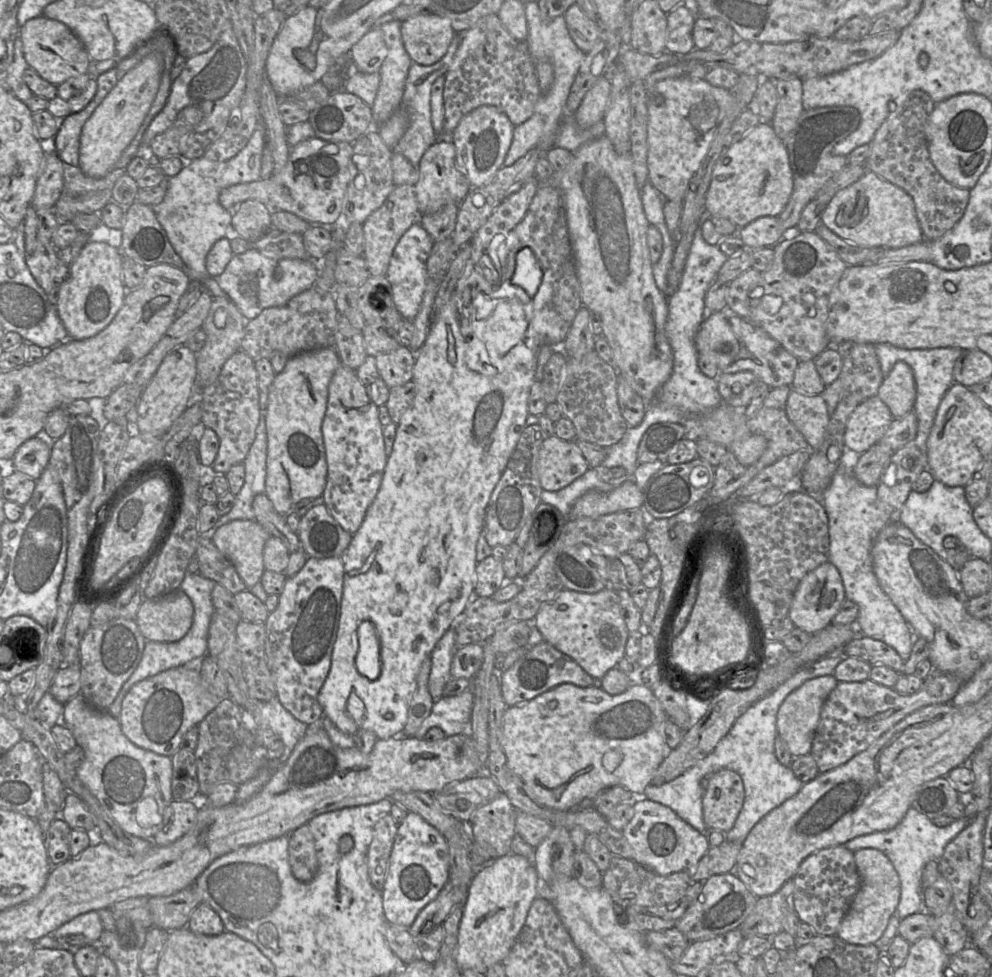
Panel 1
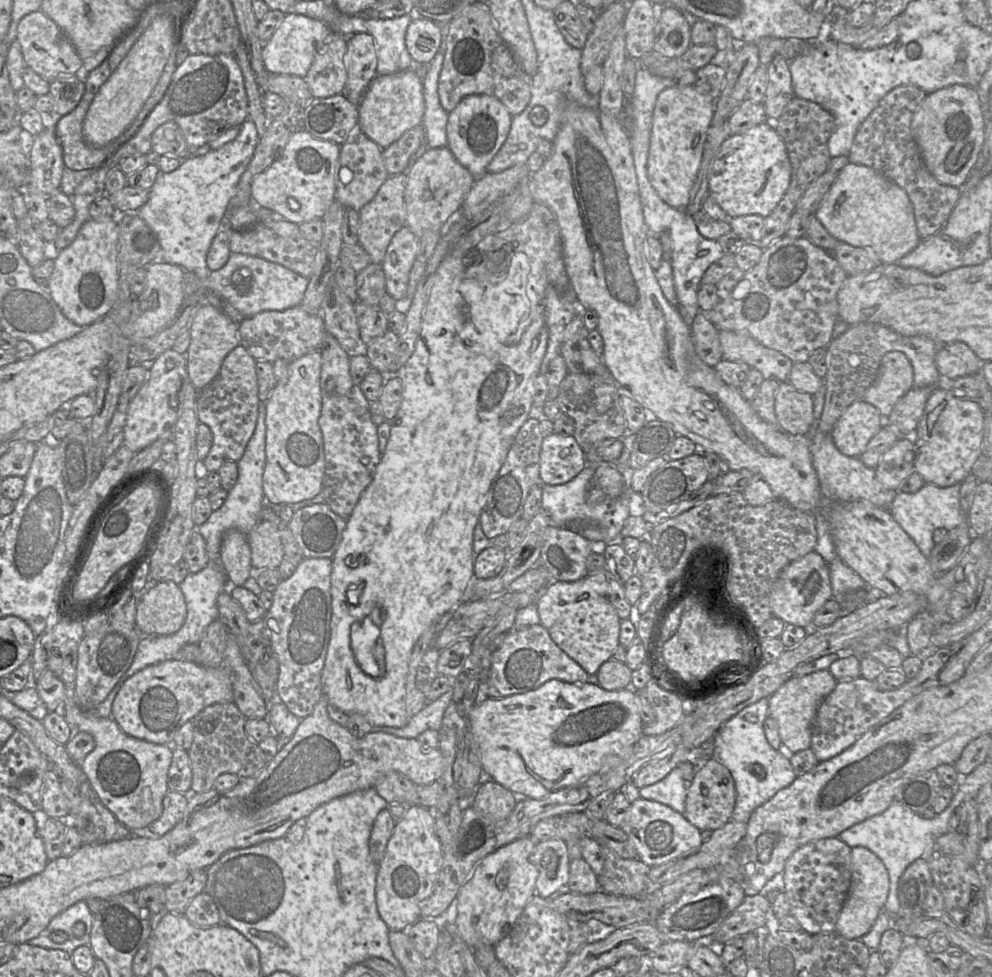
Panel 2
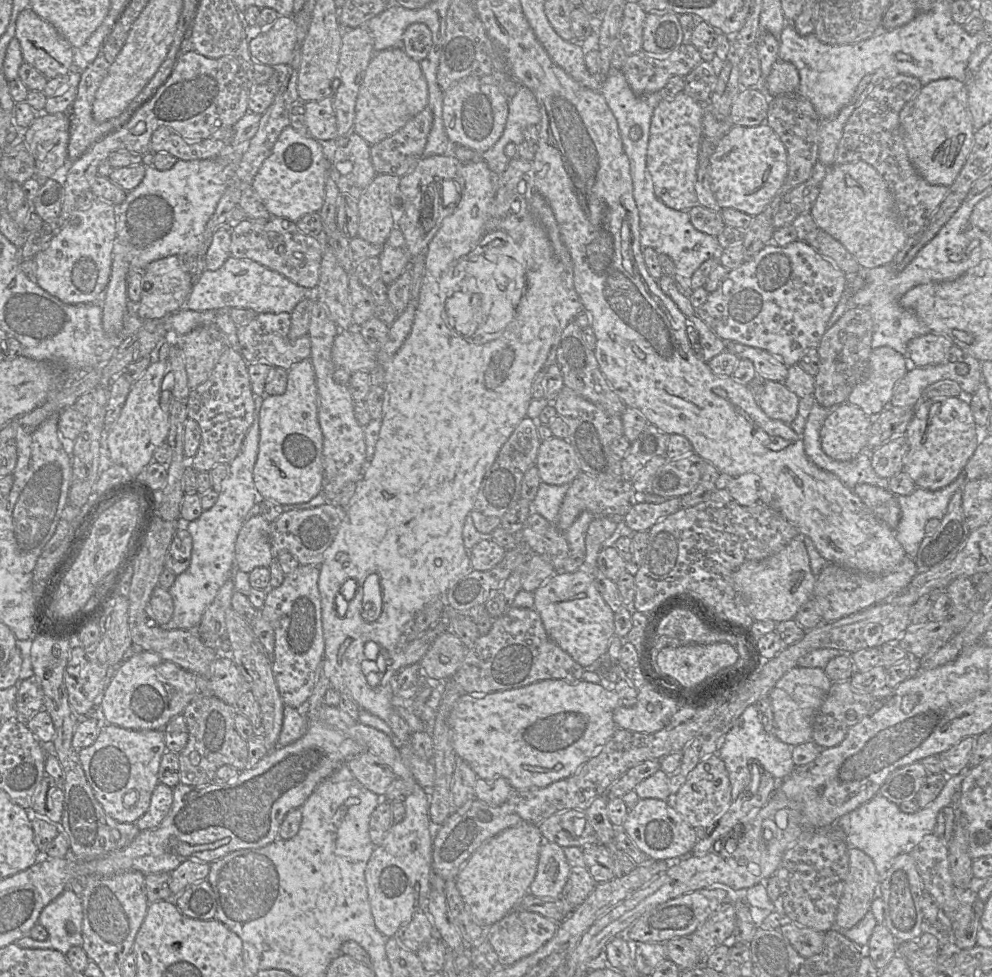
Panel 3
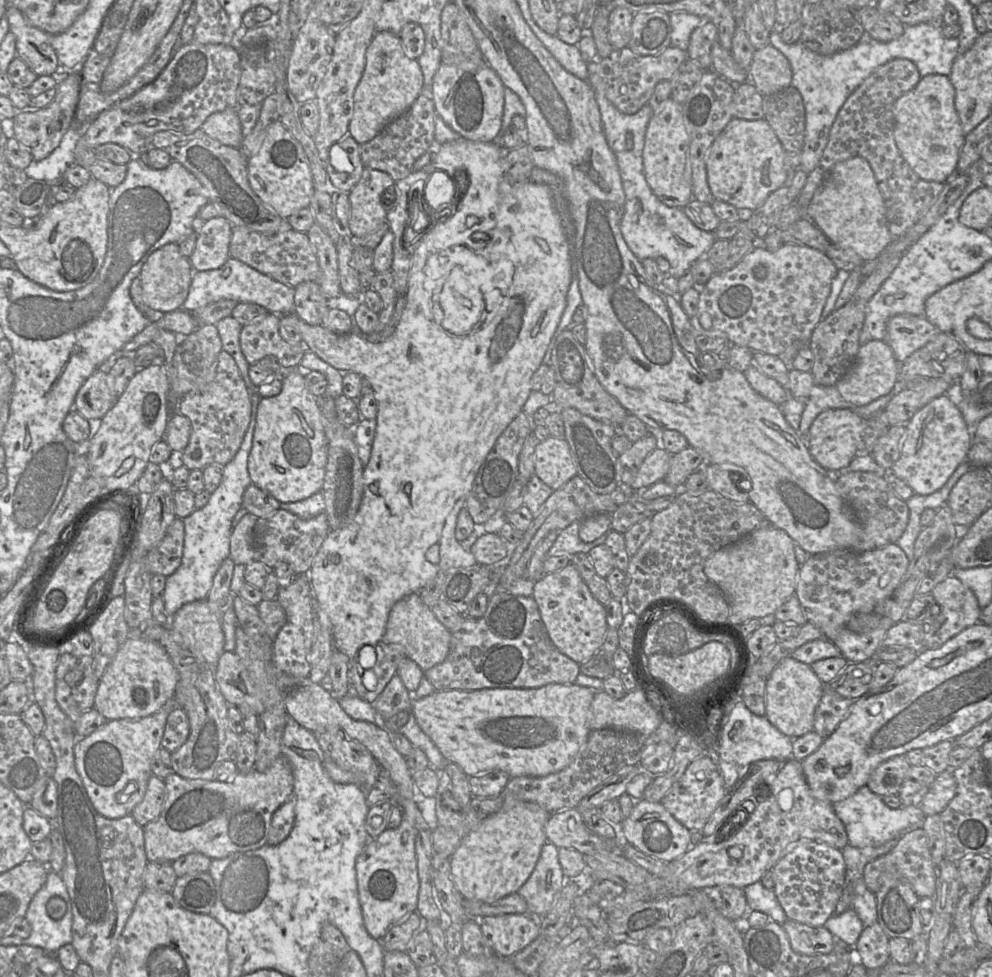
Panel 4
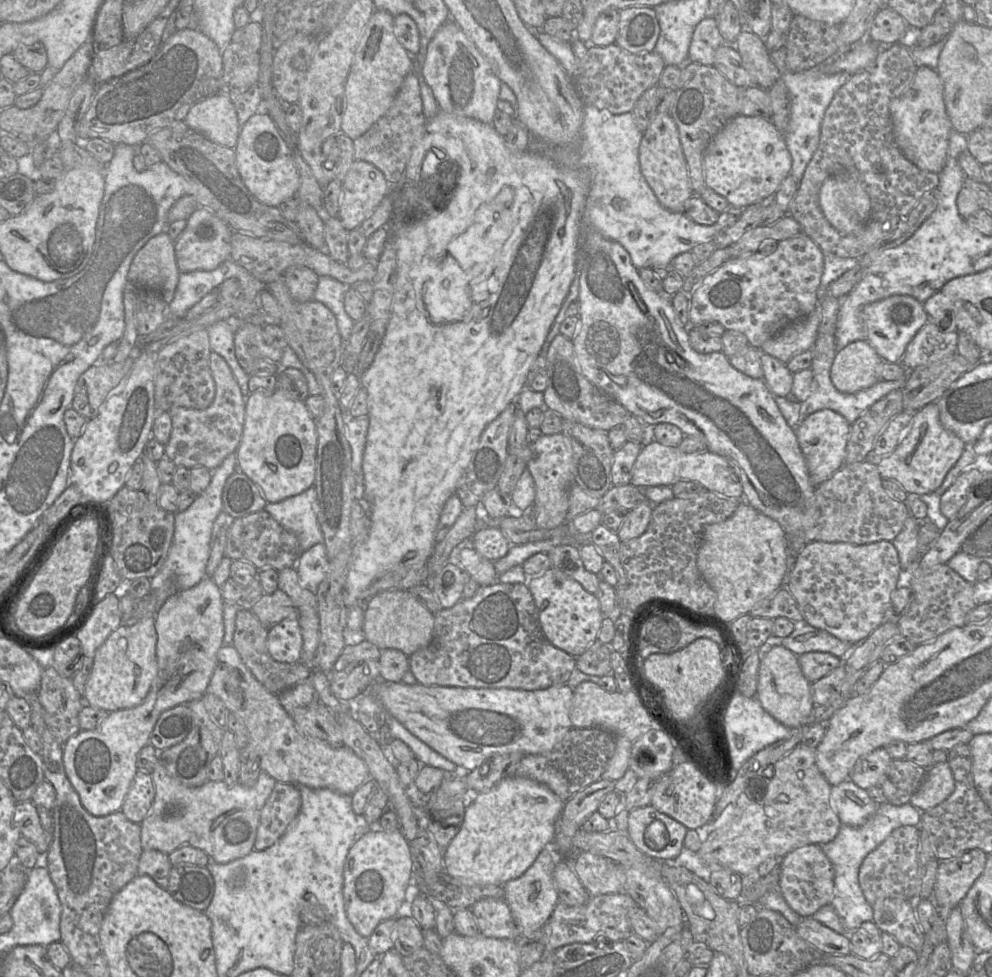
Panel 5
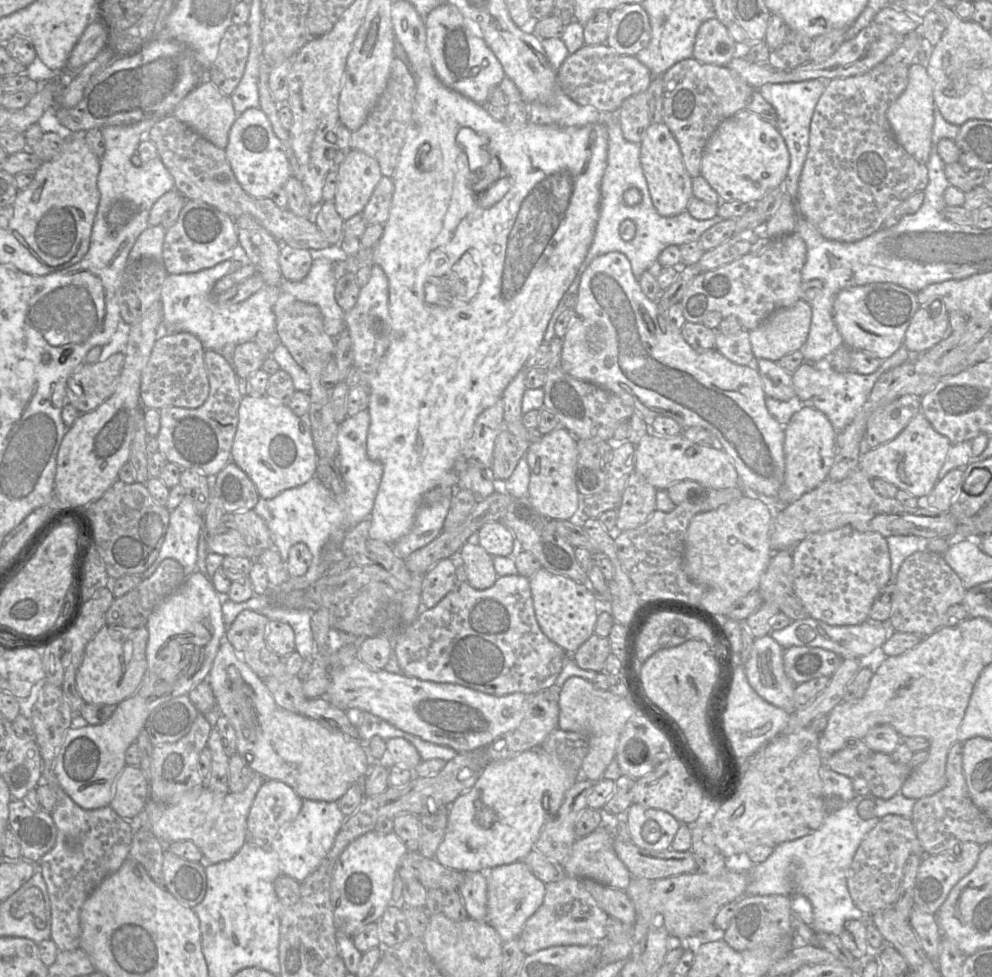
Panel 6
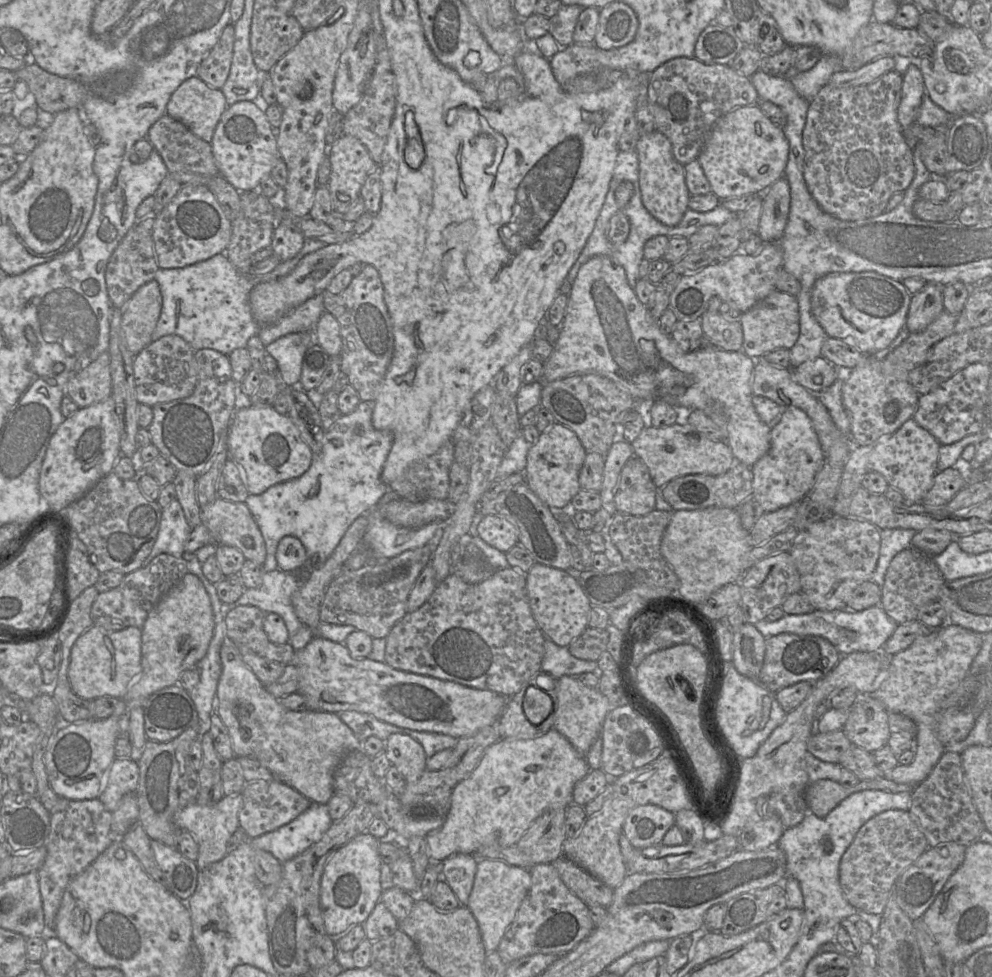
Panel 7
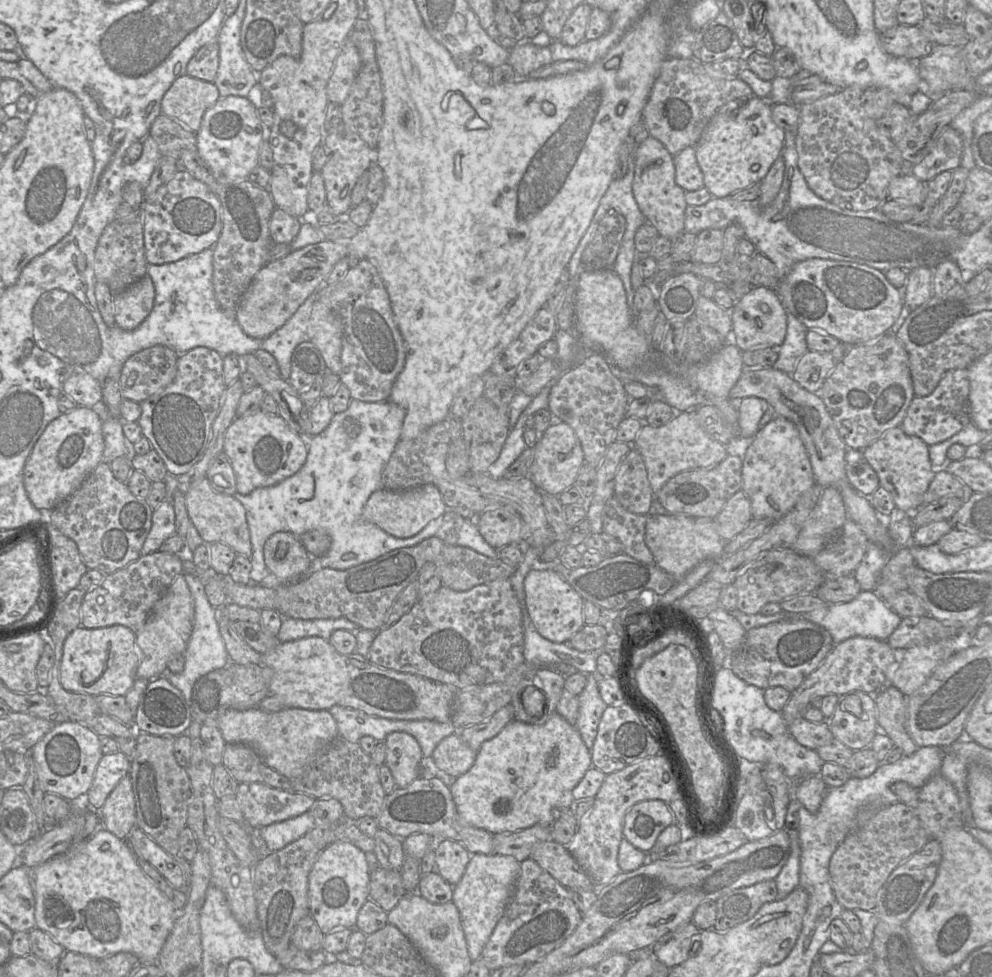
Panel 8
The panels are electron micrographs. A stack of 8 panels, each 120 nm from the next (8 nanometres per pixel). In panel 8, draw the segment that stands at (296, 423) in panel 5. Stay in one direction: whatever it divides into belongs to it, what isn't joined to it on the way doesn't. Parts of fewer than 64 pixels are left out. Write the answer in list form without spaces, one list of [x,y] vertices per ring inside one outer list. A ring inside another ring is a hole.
[[[258,410],[243,417],[236,417],[224,435],[223,452],[228,457],[236,478],[236,490],[247,495],[257,488],[275,485],[294,475],[305,463],[308,452],[308,435],[299,435],[278,415]]]

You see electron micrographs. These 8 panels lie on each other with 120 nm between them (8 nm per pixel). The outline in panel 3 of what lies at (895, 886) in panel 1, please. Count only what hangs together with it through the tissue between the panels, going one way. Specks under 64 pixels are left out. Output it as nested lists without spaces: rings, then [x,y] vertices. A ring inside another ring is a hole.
[[[849,848],[848,873],[836,910],[836,926],[850,929],[858,924],[878,894],[880,876],[870,856],[857,848]]]

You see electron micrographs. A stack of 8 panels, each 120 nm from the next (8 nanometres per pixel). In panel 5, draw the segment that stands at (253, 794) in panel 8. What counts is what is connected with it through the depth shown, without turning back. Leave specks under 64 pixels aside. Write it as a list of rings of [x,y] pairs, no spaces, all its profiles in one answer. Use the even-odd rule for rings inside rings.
[[[276,781],[260,812],[254,849],[264,850],[271,847],[296,817],[301,803],[302,797],[297,785]]]

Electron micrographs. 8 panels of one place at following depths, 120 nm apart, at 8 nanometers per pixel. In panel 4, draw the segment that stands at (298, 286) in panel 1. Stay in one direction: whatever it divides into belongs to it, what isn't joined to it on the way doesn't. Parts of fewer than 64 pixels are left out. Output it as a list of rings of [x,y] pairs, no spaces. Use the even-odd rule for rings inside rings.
[[[229,257],[218,269],[194,272],[188,295],[182,305],[187,312],[194,312],[208,304],[227,299],[235,302],[253,303],[279,316],[294,313],[295,289],[258,272],[247,264]]]

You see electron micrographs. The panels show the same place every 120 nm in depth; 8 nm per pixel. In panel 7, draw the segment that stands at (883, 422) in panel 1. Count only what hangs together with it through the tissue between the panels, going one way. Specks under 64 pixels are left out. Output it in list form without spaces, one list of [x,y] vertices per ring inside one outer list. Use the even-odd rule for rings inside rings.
[[[787,407],[779,423],[771,429],[769,451],[751,467],[753,497],[765,513],[802,500],[811,491],[824,459],[825,454],[809,416],[800,408]]]

